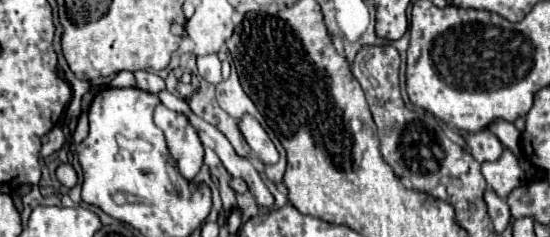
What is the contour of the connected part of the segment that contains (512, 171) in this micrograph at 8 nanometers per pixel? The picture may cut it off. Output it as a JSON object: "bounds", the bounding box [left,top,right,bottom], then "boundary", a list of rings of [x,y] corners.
{"bounds":[482,149,524,197],"boundary":[[[504,149],[500,159],[482,163],[482,175],[488,187],[494,189],[500,197],[506,197],[510,189],[516,189],[524,181],[524,171],[518,165],[518,157],[510,149]]]}

